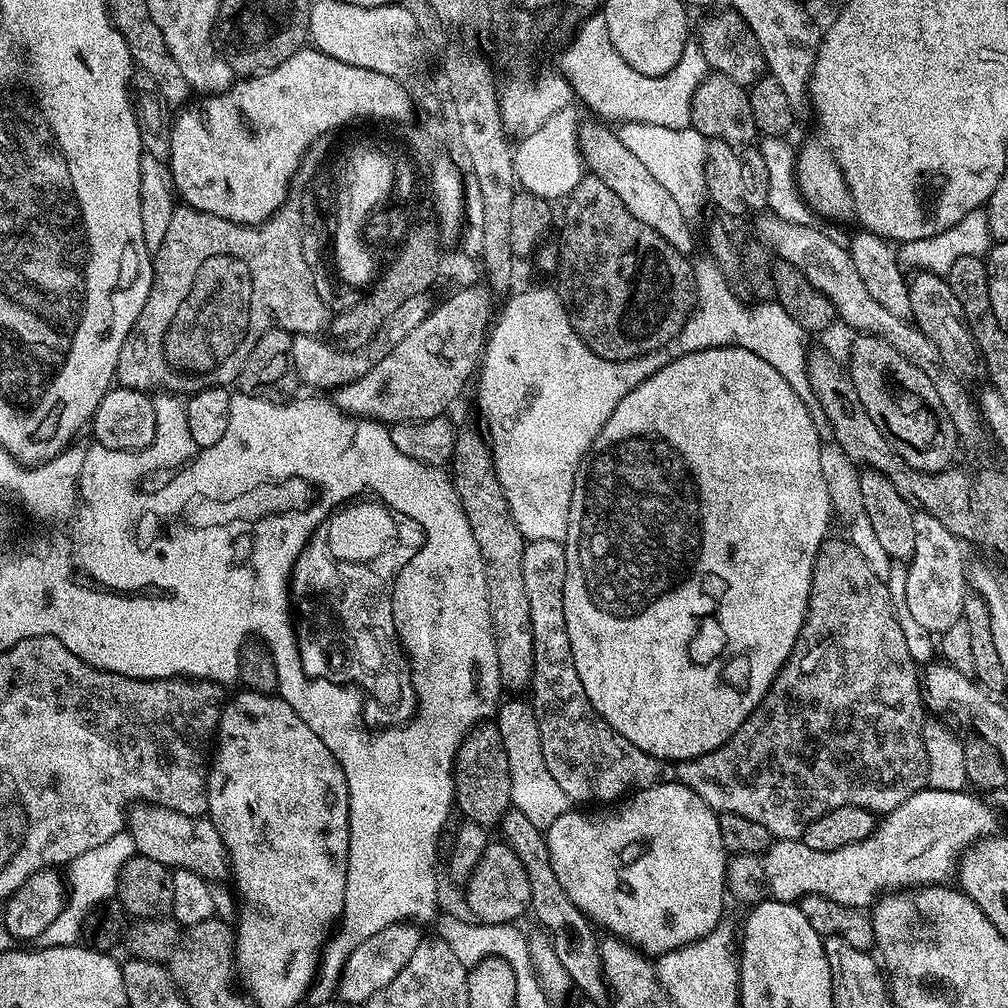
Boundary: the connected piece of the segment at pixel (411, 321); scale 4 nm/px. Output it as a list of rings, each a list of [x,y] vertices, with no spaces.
[[[423,295],[402,302],[402,306],[398,306],[398,310],[394,310],[394,314],[387,316],[384,325],[377,330],[374,338],[363,348],[355,350],[342,348],[327,339],[325,339],[326,341],[319,340],[321,337],[316,334],[293,335],[292,368],[296,372],[297,381],[301,385],[309,384],[312,388],[335,390],[355,380],[361,380],[373,366],[382,362],[382,358],[386,358],[386,354],[390,354],[390,350],[394,350],[394,346],[398,346],[398,342],[402,342],[402,338],[406,338],[406,334],[410,334],[410,330],[414,330],[414,326],[418,326],[418,322],[422,322],[428,317],[430,311],[428,299],[427,295]]]

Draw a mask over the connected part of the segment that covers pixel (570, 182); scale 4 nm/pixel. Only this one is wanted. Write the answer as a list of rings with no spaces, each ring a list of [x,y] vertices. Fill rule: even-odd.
[[[569,106],[551,115],[538,130],[534,130],[528,136],[521,137],[517,143],[519,145],[516,144],[513,147],[511,153],[514,179],[523,191],[530,192],[536,197],[542,197],[543,200],[556,202],[558,198],[565,199],[584,175],[579,144],[580,119],[578,120],[578,114],[574,109],[575,107]]]

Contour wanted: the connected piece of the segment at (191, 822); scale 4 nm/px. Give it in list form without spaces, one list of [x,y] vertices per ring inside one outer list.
[[[137,802],[127,811],[126,831],[132,837],[137,853],[150,858],[150,862],[158,862],[170,870],[185,868],[209,882],[229,875],[228,852],[218,830],[207,818],[186,816],[169,808]]]

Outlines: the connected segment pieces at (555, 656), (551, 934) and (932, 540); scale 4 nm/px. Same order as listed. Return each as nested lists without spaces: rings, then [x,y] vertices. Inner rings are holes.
[[[550,538],[527,541],[522,554],[522,582],[529,606],[533,642],[530,703],[540,735],[542,758],[546,758],[546,770],[550,770],[550,778],[558,782],[558,786],[562,788],[562,794],[566,794],[569,801],[572,802],[576,800],[612,800],[608,802],[616,802],[629,794],[641,792],[661,783],[661,761],[638,750],[638,746],[626,742],[622,734],[612,729],[594,710],[590,698],[586,698],[586,690],[582,690],[582,682],[578,682],[578,670],[574,670],[574,654],[570,650],[570,638],[566,634],[566,618],[564,617],[566,554],[563,543]]]
[[[510,807],[498,825],[503,843],[518,856],[522,862],[522,870],[526,870],[526,882],[530,882],[530,912],[536,915],[540,923],[539,931],[547,936],[550,946],[554,946],[554,954],[558,954],[558,962],[562,962],[562,970],[574,985],[581,997],[600,1006],[609,999],[608,985],[604,982],[604,971],[600,968],[600,952],[597,937],[594,938],[593,925],[578,908],[566,898],[566,892],[554,878],[554,868],[550,866],[550,854],[545,833],[526,818],[518,809]]]
[[[925,512],[914,515],[914,554],[907,561],[906,615],[933,634],[950,630],[964,614],[966,559],[960,554],[961,541],[938,518]]]

